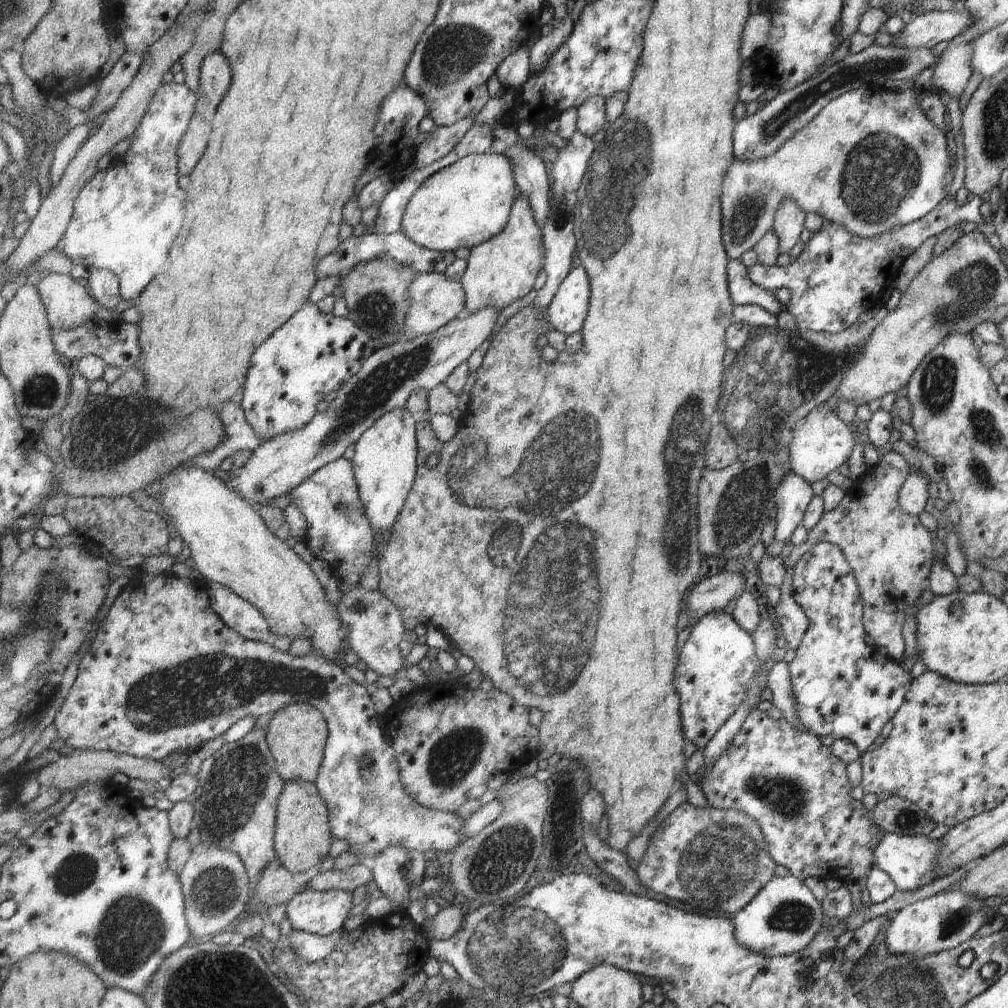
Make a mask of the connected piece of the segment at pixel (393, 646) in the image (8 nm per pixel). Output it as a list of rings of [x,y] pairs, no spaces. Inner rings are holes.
[[[356,587],[342,596],[337,605],[340,620],[343,620],[346,648],[353,650],[367,667],[383,677],[394,677],[404,668],[400,652],[406,624],[401,610],[381,592]]]

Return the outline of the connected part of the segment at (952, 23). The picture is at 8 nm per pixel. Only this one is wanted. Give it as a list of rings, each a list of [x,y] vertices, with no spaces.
[[[964,10],[928,11],[917,15],[903,32],[893,35],[891,44],[913,48],[941,48],[972,26],[972,16]]]

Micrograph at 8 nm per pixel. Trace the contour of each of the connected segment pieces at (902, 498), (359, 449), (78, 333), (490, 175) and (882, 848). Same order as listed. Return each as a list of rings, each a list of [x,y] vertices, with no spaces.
[[[909,473],[899,488],[897,505],[907,515],[918,517],[923,511],[925,501],[928,499],[926,492],[927,476],[919,473]]]
[[[406,408],[398,409],[377,420],[377,423],[355,444],[355,455],[351,462],[354,465],[361,501],[375,531],[393,528],[416,484],[418,420],[419,418],[413,416]]]
[[[93,320],[76,325],[71,329],[52,329],[52,342],[55,349],[70,361],[81,361],[85,356],[96,355],[105,360],[105,363],[114,368],[123,370],[141,368],[140,326],[127,324],[121,320],[115,322]]]
[[[493,150],[470,155],[437,172],[417,190],[407,206],[403,230],[415,244],[431,251],[473,250],[505,231],[520,194],[514,164],[505,154]]]
[[[884,833],[873,850],[873,863],[879,871],[887,874],[897,891],[911,892],[927,885],[936,876],[934,858],[940,852],[939,840],[929,840],[927,836],[897,835]]]

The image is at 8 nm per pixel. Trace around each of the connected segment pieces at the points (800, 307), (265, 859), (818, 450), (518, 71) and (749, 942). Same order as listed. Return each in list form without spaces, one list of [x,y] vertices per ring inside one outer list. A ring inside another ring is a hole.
[[[973,195],[959,206],[955,197],[947,196],[920,220],[894,227],[871,239],[847,235],[840,225],[824,222],[818,232],[812,233],[801,254],[787,267],[763,267],[756,263],[746,268],[746,274],[752,284],[765,291],[774,292],[781,288],[791,291],[785,311],[793,318],[797,330],[838,334],[856,323],[860,314],[879,303],[881,294],[893,287],[893,280],[904,260],[927,238],[961,222],[980,222],[982,201],[983,198]]]
[[[252,729],[241,739],[224,743],[216,753],[204,760],[197,774],[200,788],[192,802],[197,812],[195,823],[200,833],[200,841],[205,845],[217,844],[224,849],[238,853],[244,861],[250,877],[251,900],[252,892],[261,874],[278,857],[276,854],[276,821],[280,797],[286,784],[284,778],[276,770],[276,758],[273,757],[267,736],[267,730]]]
[[[825,404],[811,410],[787,435],[790,470],[809,484],[821,481],[829,472],[838,470],[849,459],[856,444],[856,434]]]
[[[525,44],[520,50],[513,52],[496,71],[505,89],[519,91],[532,74],[530,64],[530,48]]]
[[[788,875],[773,876],[741,911],[730,916],[734,924],[734,937],[752,952],[775,957],[801,950],[811,941],[825,919],[820,903],[813,897],[803,881]]]

